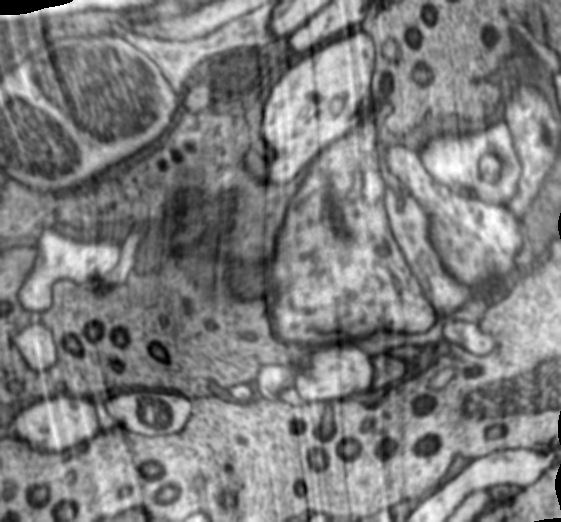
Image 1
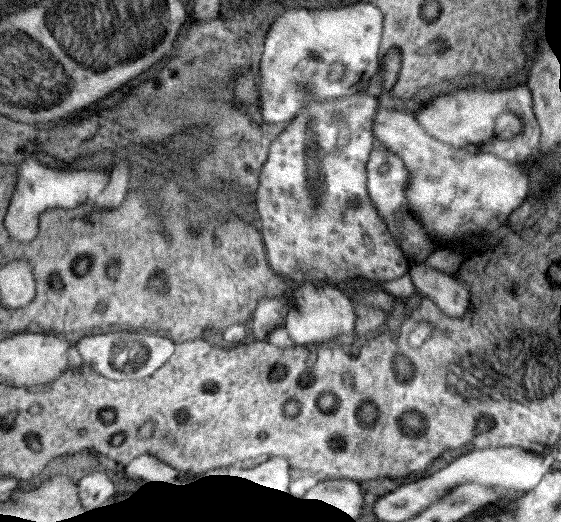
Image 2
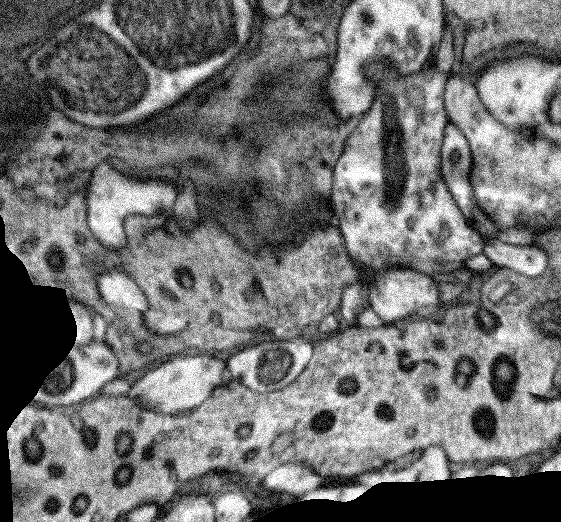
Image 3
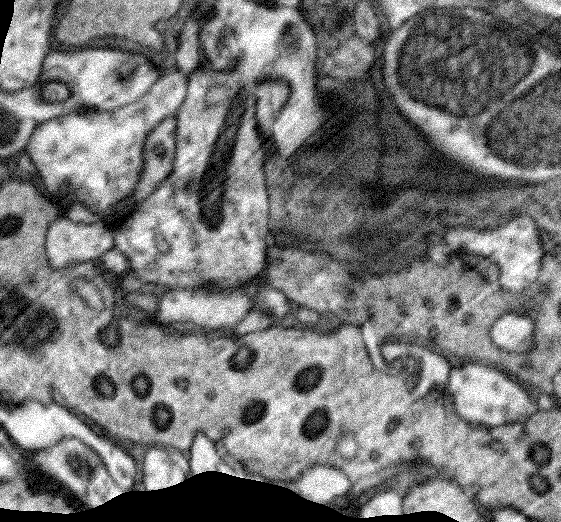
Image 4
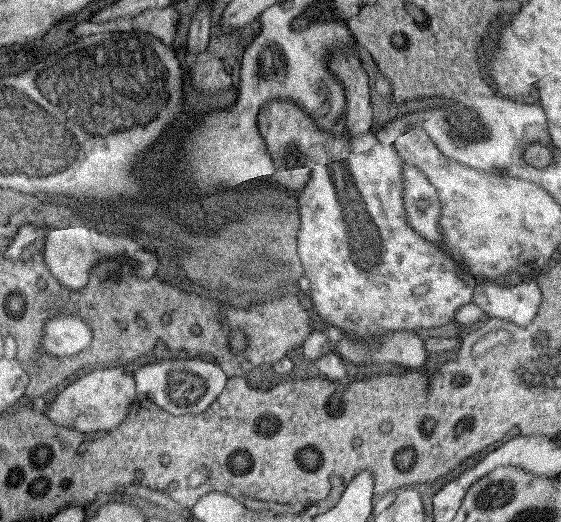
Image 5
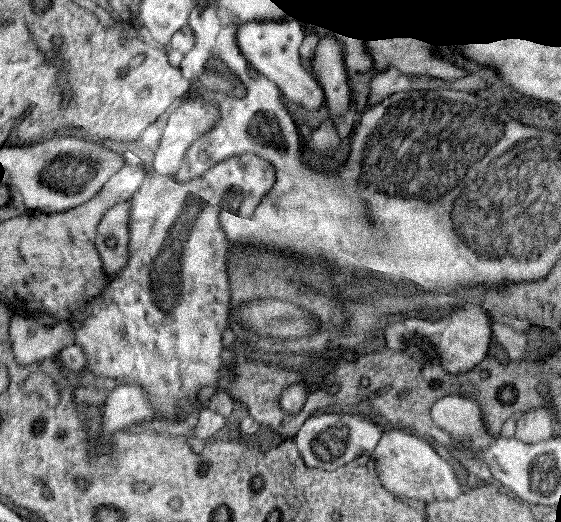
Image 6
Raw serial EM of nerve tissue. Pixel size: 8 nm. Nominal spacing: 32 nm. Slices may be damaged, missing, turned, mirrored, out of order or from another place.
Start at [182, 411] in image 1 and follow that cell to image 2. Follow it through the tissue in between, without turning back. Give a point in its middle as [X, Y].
[121, 356]

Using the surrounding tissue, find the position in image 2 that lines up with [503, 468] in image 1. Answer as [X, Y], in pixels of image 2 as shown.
[502, 469]

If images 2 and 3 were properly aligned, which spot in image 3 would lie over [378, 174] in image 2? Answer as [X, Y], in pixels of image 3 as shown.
[452, 158]

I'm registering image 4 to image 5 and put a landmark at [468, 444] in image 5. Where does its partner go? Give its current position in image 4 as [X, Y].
[101, 406]

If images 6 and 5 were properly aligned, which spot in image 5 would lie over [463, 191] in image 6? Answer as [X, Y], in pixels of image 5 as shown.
[67, 130]

